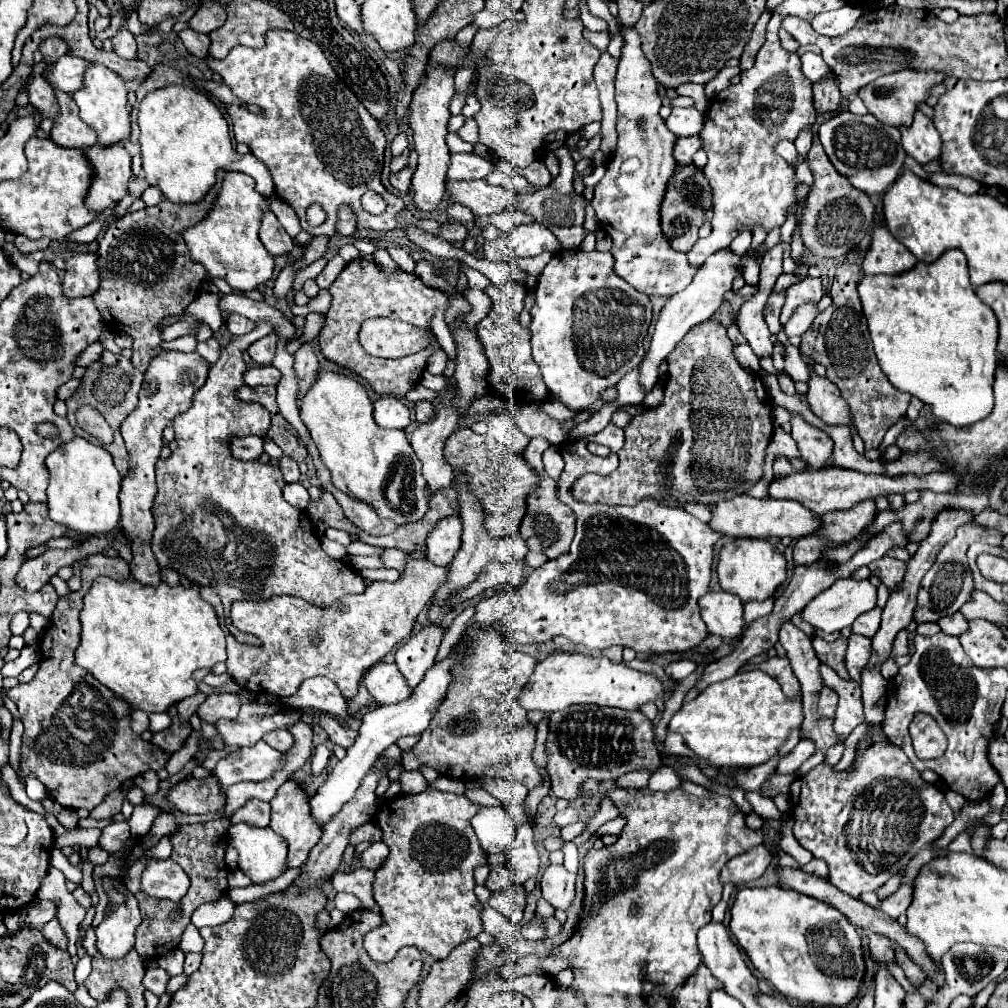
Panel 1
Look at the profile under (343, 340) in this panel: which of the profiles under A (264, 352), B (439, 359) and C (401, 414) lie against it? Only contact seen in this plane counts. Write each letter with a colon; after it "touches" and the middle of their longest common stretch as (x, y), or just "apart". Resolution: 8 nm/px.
A: apart
B: touches (429, 357)
C: touches (391, 395)

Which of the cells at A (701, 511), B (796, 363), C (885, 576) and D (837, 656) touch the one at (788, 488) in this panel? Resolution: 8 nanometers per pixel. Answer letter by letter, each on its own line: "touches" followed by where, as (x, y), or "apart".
A: apart
B: apart
C: apart
D: apart

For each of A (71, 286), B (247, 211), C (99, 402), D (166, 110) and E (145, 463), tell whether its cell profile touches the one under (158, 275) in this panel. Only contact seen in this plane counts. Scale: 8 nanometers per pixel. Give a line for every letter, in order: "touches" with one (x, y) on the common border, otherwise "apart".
A: touches (98, 274)
B: touches (193, 225)
C: touches (135, 367)
D: touches (186, 202)
E: touches (152, 359)

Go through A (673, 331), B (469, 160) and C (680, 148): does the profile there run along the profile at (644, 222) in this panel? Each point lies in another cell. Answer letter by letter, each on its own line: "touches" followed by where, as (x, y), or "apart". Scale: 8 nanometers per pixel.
A: touches (685, 287)
B: apart
C: touches (672, 151)

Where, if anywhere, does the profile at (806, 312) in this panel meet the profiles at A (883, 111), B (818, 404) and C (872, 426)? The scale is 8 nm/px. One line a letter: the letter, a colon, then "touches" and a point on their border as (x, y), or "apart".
A: apart
B: apart
C: touches (811, 325)

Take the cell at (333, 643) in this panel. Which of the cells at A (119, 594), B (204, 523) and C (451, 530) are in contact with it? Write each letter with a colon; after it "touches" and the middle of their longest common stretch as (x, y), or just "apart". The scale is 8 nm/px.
A: touches (225, 639)
B: touches (297, 597)
C: touches (435, 563)

